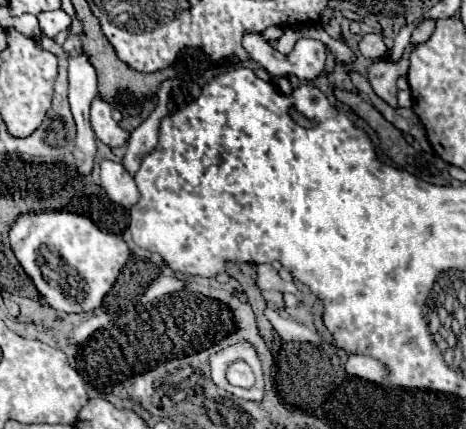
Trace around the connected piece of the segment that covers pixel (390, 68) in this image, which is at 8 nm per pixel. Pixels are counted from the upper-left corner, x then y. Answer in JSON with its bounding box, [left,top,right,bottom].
[369,45,411,109]

